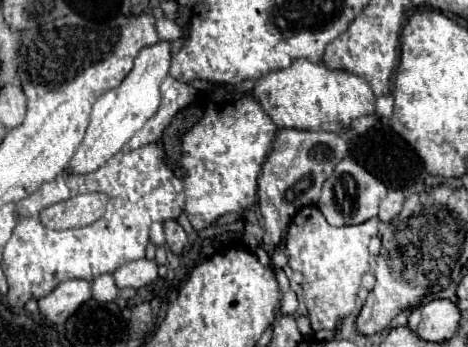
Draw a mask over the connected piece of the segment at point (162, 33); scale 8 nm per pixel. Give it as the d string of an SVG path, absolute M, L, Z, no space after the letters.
M157 16L155 28L157 28L157 34L159 34L161 40L171 40L171 42L173 42L173 40L177 40L177 38L181 36L179 26L177 26L173 20L165 18L165 16Z

